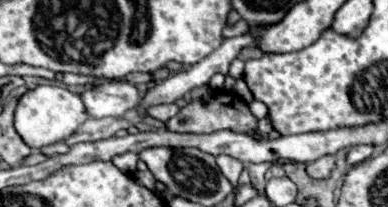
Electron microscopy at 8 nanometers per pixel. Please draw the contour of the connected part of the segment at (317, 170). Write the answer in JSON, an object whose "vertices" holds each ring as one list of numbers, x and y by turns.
{"vertices":[[333,154,333,156,323,156,323,158,317,158,317,160,313,160,313,162,307,162,305,166,307,166,307,172,309,172,313,178,327,180,327,178,331,176,335,164,337,164,337,156]]}

